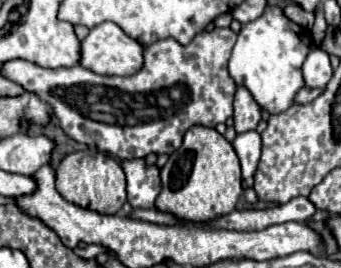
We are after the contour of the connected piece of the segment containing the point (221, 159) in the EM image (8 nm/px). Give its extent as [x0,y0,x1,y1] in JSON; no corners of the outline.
[155,126,243,226]

